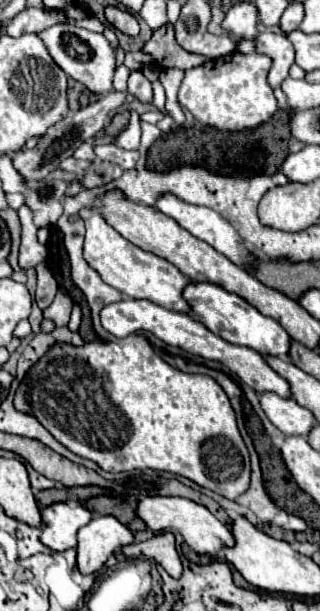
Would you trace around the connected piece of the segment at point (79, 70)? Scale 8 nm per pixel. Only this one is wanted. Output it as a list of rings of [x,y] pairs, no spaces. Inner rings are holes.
[[[56,24],[46,30],[42,30],[40,40],[48,48],[52,60],[74,80],[84,84],[94,94],[104,94],[112,90],[112,76],[114,76],[114,64],[116,54],[110,48],[108,40],[102,34],[72,26],[72,24]]]

